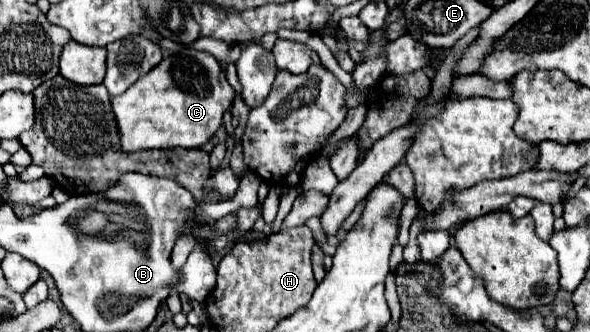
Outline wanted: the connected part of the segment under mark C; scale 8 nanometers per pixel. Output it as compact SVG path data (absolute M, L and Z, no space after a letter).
M183 49L179 53L167 55L149 75L143 75L133 83L125 93L111 97L111 107L117 119L117 131L121 135L123 151L141 151L141 149L197 149L207 143L221 125L223 113L231 107L233 87L225 79L225 71L211 53Z

